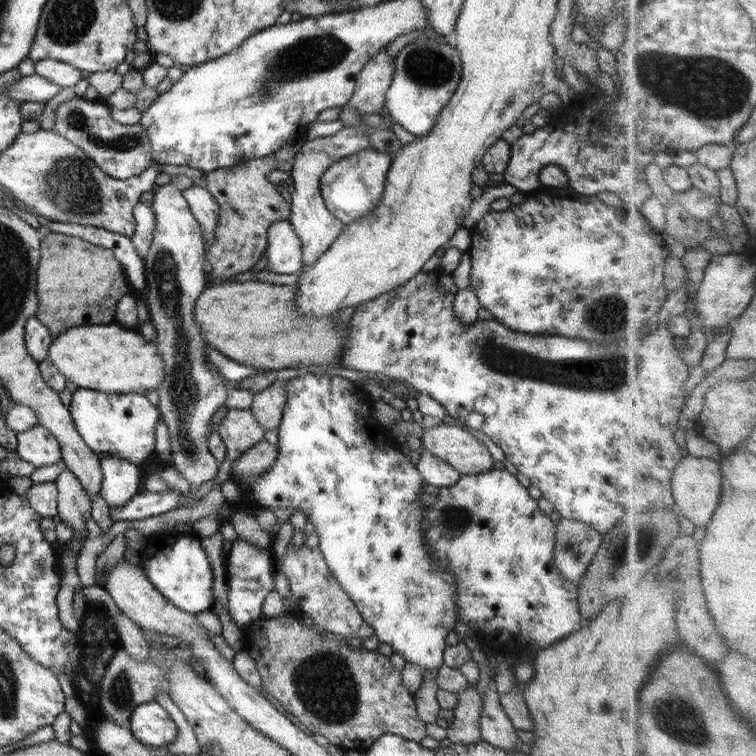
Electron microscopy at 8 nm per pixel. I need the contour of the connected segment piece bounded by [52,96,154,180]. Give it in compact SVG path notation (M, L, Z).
M78 97L58 105L55 111L54 131L78 146L94 164L112 179L127 180L144 173L154 162L146 129L140 124L120 124L111 113L111 107L101 99Z

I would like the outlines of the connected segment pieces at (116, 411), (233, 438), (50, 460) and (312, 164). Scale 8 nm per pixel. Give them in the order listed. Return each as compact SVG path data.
M78 387L71 396L71 418L83 441L100 457L116 455L136 463L138 466L155 452L156 423L158 407L148 401L145 395L106 394L97 390Z
M229 409L226 418L217 426L218 434L226 445L226 457L216 476L219 480L232 479L235 460L264 439L265 430L260 427L251 409Z
M37 425L17 433L15 452L20 459L30 462L35 468L56 464L61 460L60 443L49 430Z
M364 121L359 127L344 126L334 135L322 136L310 141L305 140L303 146L293 152L290 177L294 180L294 191L290 196L291 212L288 222L300 237L305 265L311 266L312 263L315 263L317 258L320 258L320 255L324 254L329 246L332 246L332 243L340 236L346 226L325 206L320 192L320 178L332 164L371 147L366 126L368 125Z

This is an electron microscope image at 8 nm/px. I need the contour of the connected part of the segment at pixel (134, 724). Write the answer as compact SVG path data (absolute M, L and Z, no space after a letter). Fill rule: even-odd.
M157 701L146 702L134 708L130 715L132 734L148 746L168 746L177 737L177 726Z

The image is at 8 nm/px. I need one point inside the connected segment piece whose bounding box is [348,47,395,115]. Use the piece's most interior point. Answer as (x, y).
(373, 81)

